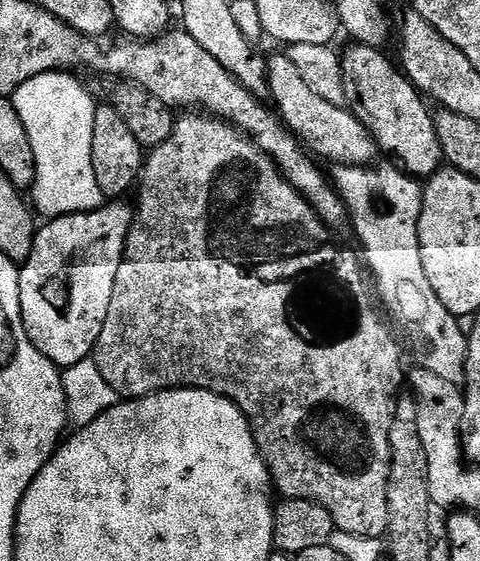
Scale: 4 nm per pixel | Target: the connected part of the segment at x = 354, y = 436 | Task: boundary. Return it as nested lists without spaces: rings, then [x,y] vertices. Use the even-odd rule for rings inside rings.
[[[198,111],[187,113],[190,113],[187,117],[179,116],[175,120],[168,139],[151,148],[145,158],[136,189],[138,205],[134,222],[126,237],[126,253],[122,256],[120,271],[116,271],[116,287],[112,287],[112,303],[108,303],[108,319],[104,319],[100,339],[94,344],[93,361],[122,399],[147,397],[163,393],[165,389],[203,389],[228,398],[248,419],[260,455],[270,472],[273,488],[277,492],[279,489],[283,498],[320,503],[320,507],[332,515],[335,530],[339,533],[382,537],[388,527],[390,432],[398,398],[404,389],[404,369],[402,373],[402,349],[393,331],[386,326],[387,318],[380,312],[367,274],[361,273],[363,262],[334,238],[337,236],[330,226],[318,218],[317,211],[278,170],[278,164],[241,129],[234,128],[221,117],[203,115]],[[322,265],[334,265],[334,273]],[[314,329],[346,329],[346,334],[339,341],[325,345],[318,341]]]

